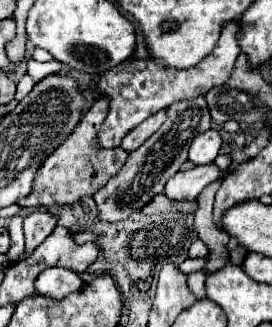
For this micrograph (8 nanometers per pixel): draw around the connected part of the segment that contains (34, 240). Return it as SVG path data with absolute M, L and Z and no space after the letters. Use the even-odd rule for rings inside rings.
M35 212L25 216L23 230L25 230L25 254L29 256L57 226L57 218L49 212Z

